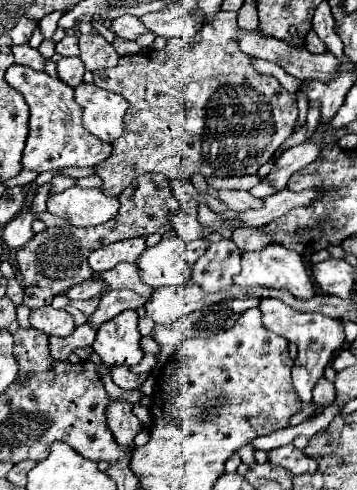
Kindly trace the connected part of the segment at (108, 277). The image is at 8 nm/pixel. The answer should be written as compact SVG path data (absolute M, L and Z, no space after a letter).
M121 263L121 265L115 265L113 269L109 271L103 271L101 273L101 279L105 281L105 285L109 289L131 289L143 297L151 297L153 289L145 283L141 283L139 275L137 275L137 267L135 263Z

